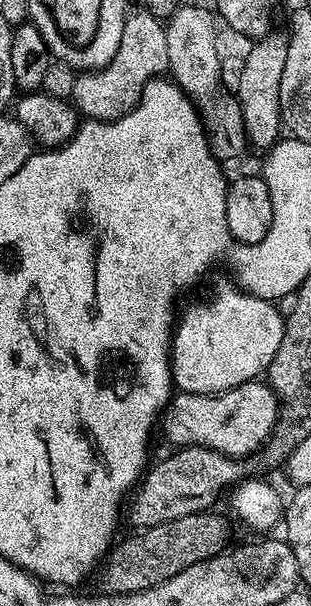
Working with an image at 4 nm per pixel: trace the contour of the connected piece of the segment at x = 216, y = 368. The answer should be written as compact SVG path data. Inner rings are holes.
M231 286L221 287L216 298L197 303L184 314L182 311L171 336L171 380L176 391L184 394L222 394L224 390L234 390L237 384L258 379L273 356L277 356L285 321L281 310L279 314L278 305Z

